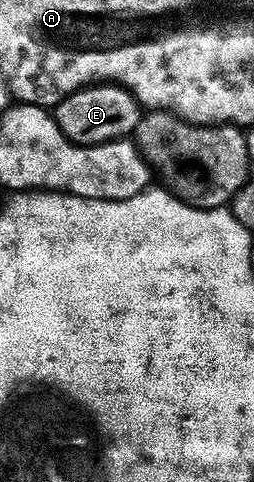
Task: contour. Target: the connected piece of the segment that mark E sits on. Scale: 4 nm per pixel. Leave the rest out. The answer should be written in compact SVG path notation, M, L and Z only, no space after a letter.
M104 84L80 88L70 94L56 104L54 115L58 130L62 130L68 140L76 144L109 144L112 140L122 140L135 133L142 109L124 88Z

